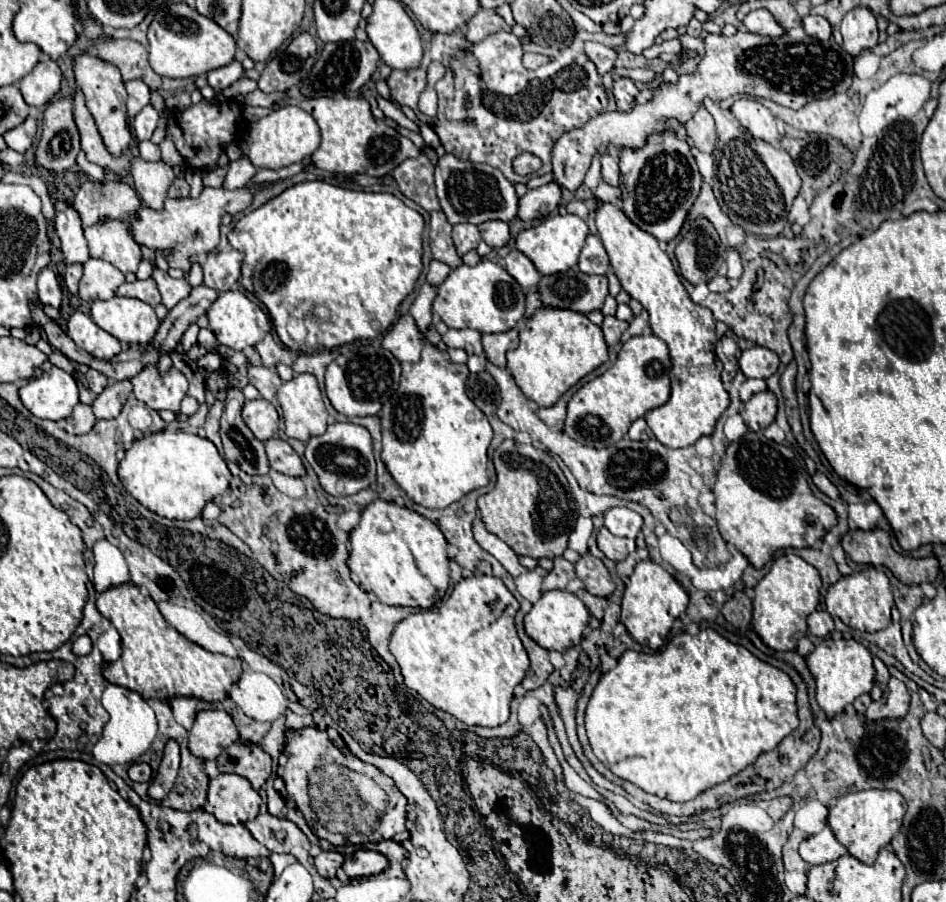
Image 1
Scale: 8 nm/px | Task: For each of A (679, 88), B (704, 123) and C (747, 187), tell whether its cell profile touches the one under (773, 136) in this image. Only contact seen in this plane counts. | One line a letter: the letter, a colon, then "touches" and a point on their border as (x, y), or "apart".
A: touches (745, 96)
B: apart
C: touches (749, 133)

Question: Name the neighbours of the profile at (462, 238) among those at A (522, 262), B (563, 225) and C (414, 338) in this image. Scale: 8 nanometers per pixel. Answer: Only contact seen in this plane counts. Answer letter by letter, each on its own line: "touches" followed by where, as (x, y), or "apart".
A: apart
B: apart
C: apart

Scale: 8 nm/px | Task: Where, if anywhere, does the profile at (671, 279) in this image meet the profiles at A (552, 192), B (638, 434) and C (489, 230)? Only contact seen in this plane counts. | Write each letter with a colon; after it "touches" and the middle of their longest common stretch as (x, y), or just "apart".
A: apart
B: touches (648, 426)
C: apart

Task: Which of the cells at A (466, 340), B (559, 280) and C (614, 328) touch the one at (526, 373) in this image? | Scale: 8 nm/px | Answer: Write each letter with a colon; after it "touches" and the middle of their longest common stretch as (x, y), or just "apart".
A: apart
B: touches (565, 308)
C: touches (604, 338)

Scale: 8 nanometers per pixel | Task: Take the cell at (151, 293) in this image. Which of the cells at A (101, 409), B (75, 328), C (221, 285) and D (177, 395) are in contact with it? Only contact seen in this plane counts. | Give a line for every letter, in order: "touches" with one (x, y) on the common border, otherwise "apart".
A: apart
B: apart
C: apart
D: apart

